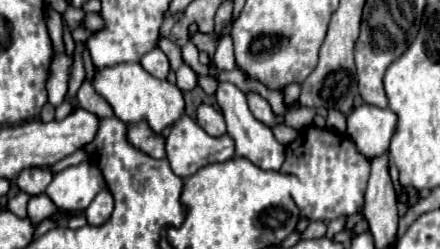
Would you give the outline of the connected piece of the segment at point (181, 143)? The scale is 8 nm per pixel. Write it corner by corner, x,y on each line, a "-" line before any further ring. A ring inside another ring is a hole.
182,115
170,129
170,133
166,135
166,159
170,163
170,169
186,179
192,173
196,173
200,167
210,165
210,163
218,163
218,161
228,161
234,157
234,143
228,135
222,137
210,137
208,133
204,133
204,129
192,121
188,115

